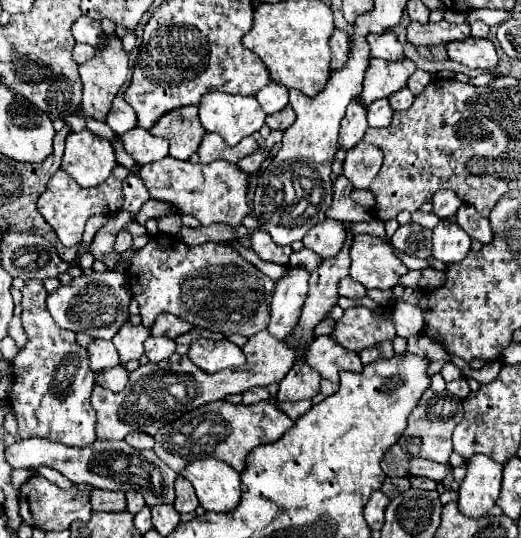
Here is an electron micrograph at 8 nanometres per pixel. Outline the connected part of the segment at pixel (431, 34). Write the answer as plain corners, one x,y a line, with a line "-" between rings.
447,20
441,22
409,22
407,26
407,42
413,46
435,46
447,44
455,40
465,40
469,36
469,24
451,24

